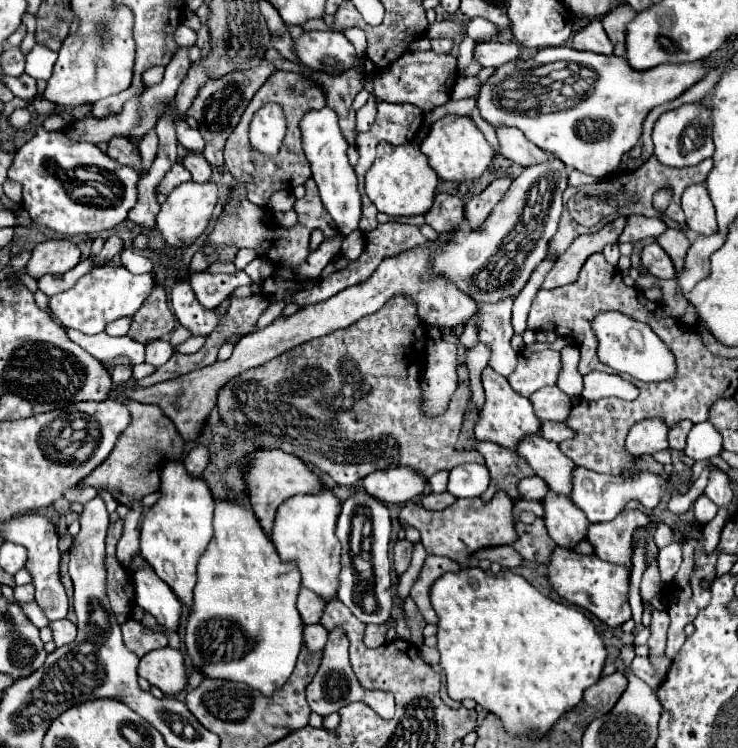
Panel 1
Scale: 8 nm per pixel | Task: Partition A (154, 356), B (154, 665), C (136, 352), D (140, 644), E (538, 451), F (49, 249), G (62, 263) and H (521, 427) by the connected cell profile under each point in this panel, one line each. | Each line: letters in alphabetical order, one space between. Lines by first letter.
A
B
C
D
E
F G
H

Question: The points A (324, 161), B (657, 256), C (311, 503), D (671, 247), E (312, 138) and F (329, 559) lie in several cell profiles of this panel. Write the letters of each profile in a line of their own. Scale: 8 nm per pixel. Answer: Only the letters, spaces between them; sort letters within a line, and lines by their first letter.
A E
B
C F
D

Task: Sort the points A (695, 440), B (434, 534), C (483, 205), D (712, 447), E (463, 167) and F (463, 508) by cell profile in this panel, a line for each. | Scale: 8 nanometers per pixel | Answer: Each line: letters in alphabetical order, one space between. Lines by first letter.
A D
B F
C
E

